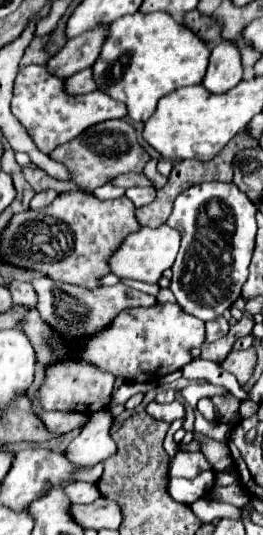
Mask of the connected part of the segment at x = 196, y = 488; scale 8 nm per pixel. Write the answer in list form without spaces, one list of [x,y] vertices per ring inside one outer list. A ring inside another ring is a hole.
[[[206,470],[200,476],[192,479],[170,478],[168,492],[176,502],[192,504],[200,496],[208,494],[212,490],[212,486],[214,486],[214,472],[212,470]]]

